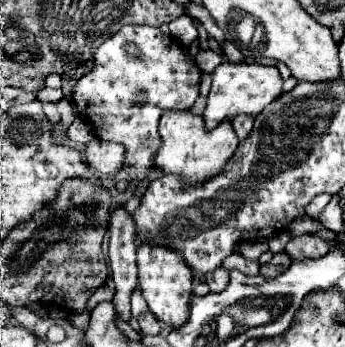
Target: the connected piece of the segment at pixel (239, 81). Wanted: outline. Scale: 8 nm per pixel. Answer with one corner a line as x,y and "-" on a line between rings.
222,62
212,74
212,88
208,94
208,104
206,104
206,110
202,114
206,130
212,130
220,122
232,120
240,114
258,116
272,100
278,98
280,88
282,88
282,76
274,66

